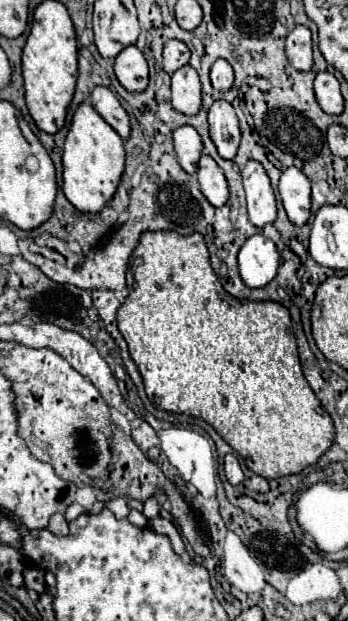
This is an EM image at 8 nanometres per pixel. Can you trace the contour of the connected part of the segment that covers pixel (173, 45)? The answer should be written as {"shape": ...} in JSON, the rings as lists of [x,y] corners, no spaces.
{"shape":[[[172,39],[164,45],[164,71],[168,75],[172,75],[182,65],[186,65],[188,59],[190,59],[190,49],[182,41]]]}

